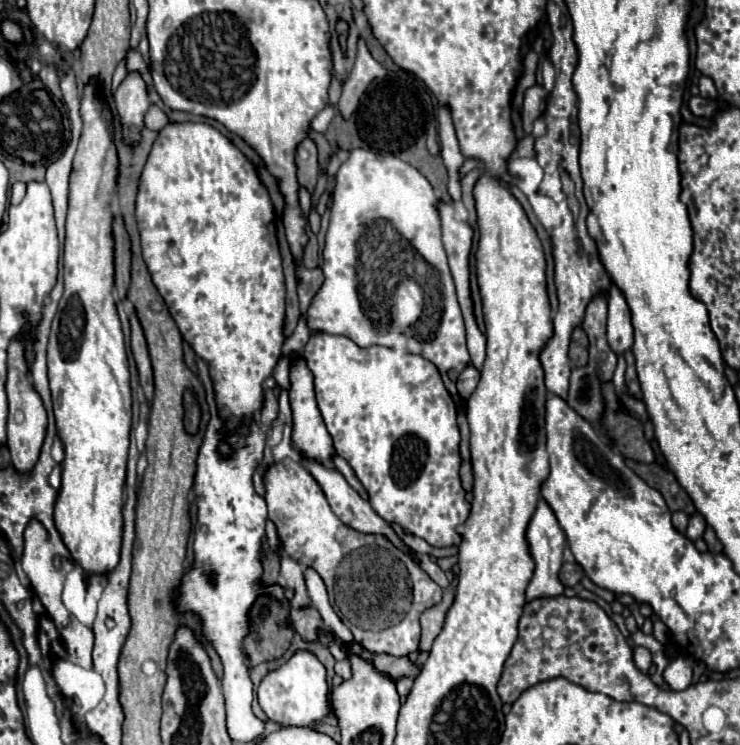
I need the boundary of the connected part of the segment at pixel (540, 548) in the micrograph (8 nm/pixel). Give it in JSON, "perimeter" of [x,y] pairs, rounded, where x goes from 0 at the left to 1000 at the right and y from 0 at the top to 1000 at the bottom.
{"perimeter":[[[736,670],[728,672],[726,678],[726,686],[715,702],[715,710],[712,710],[712,726],[715,726],[715,737],[718,737],[718,745],[723,750],[723,769],[715,780],[715,788],[712,788],[712,807],[715,804],[726,804],[726,801],[747,801],[747,799],[758,799],[761,796],[761,785],[755,780],[755,764],[761,758],[761,737],[764,737],[764,718],[761,718],[761,710],[755,707],[745,681],[736,675]]]}

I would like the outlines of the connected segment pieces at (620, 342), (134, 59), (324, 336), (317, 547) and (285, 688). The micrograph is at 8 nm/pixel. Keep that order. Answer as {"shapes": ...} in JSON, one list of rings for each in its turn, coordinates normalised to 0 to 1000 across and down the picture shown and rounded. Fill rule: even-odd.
{"shapes":[[[[834,385],[823,391],[823,428],[820,428],[820,458],[831,474],[845,474],[855,463],[855,436],[850,428],[850,412]]],[[[174,68],[174,71],[172,71],[172,93],[174,93],[174,95],[188,95],[188,98],[193,98],[193,106],[199,109],[199,117],[201,117],[201,119],[207,117],[207,114],[204,114],[204,101],[199,98],[196,82],[193,82],[193,77],[191,77],[188,68]]],[[[420,444],[409,479],[426,503],[428,544],[442,579],[450,587],[453,605],[480,632],[499,664],[504,686],[523,702],[539,705],[574,723],[582,734],[620,732],[626,721],[618,715],[618,707],[631,699],[636,675],[628,670],[628,656],[620,643],[623,589],[615,565],[618,552],[607,525],[599,517],[593,495],[569,477],[512,463],[488,468],[469,452],[445,450],[436,444]]],[[[382,616],[369,621],[358,635],[358,672],[364,681],[364,697],[374,707],[377,726],[382,732],[385,745],[399,750],[407,758],[415,758],[431,769],[436,777],[447,815],[458,826],[458,831],[472,842],[482,863],[504,877],[526,877],[526,879],[553,879],[566,871],[569,839],[566,828],[574,817],[596,807],[596,788],[545,740],[531,734],[518,718],[493,718],[474,707],[466,707],[461,697],[447,686],[431,648],[423,638],[396,616]]],[[[401,874],[382,895],[361,903],[361,909],[350,919],[347,936],[361,962],[374,968],[377,973],[415,976],[436,965],[442,957],[447,957],[445,928],[442,928],[442,914],[439,914],[439,895],[426,879],[415,874]]]]}

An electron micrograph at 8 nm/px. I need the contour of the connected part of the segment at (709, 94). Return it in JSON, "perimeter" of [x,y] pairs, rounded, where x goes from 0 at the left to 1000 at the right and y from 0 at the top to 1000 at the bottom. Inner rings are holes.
{"perimeter":[[[949,102],[945,107],[945,126],[951,133],[969,133],[970,126],[964,109],[958,103]]]}

